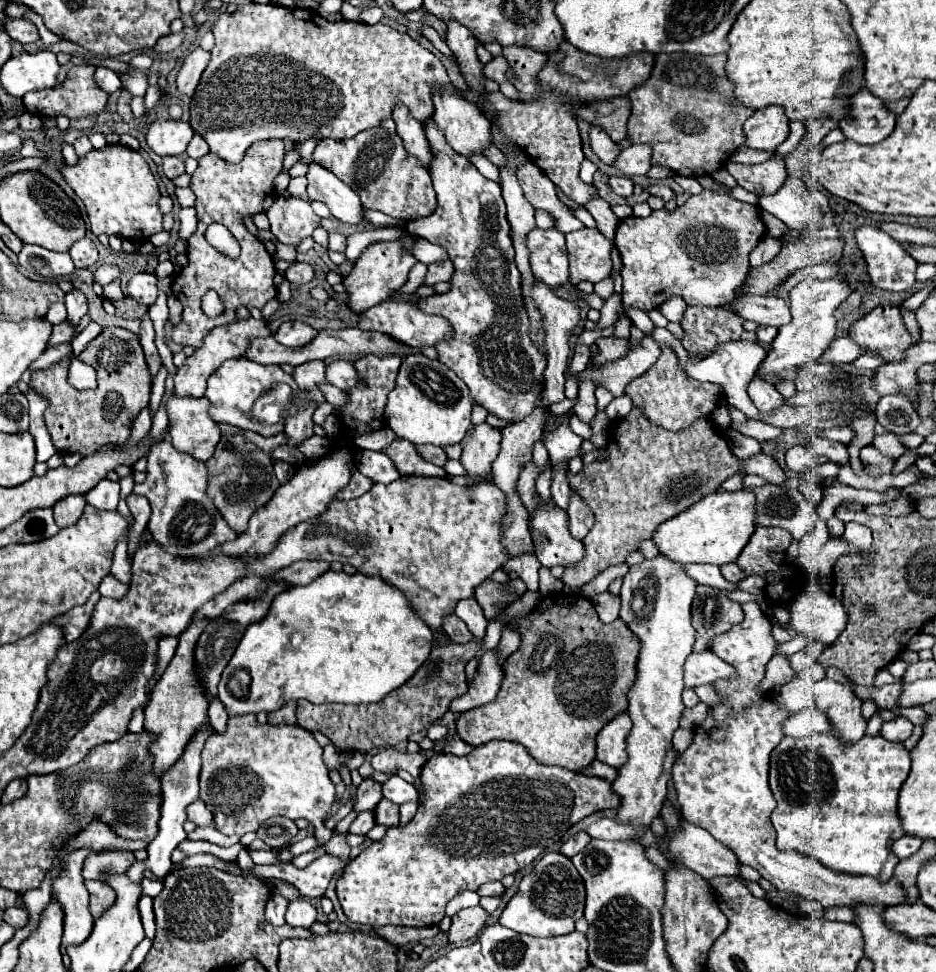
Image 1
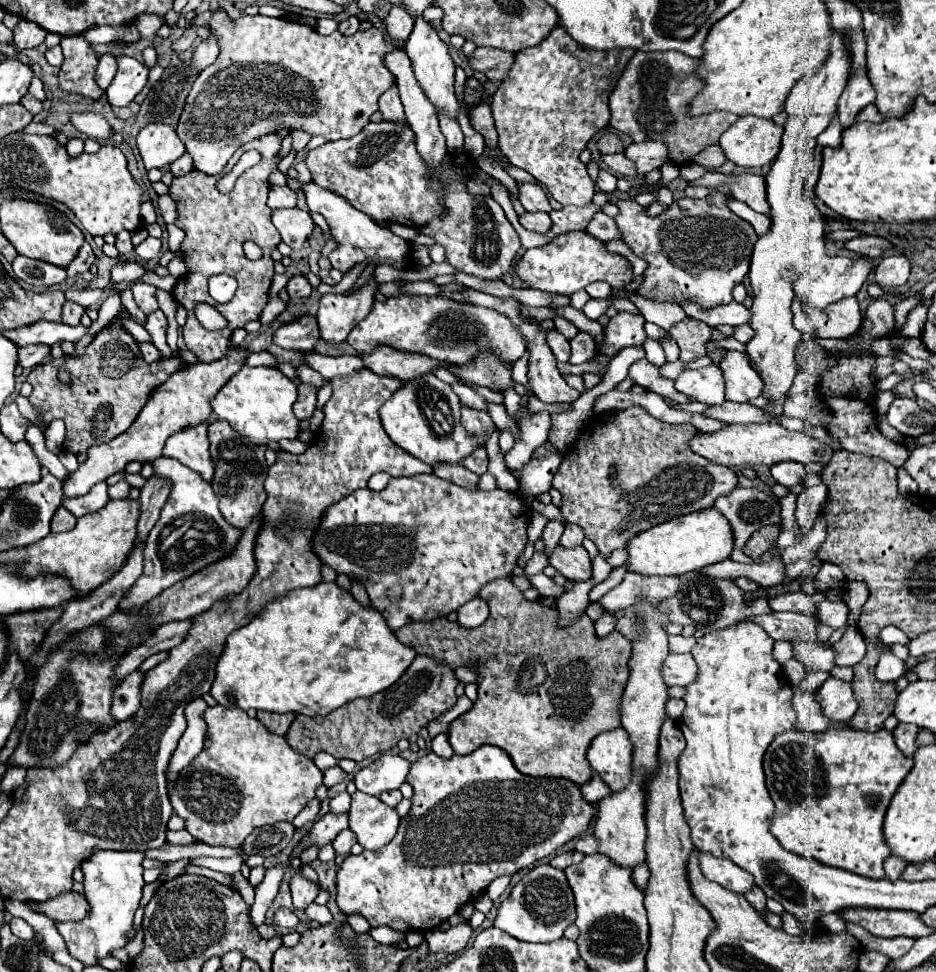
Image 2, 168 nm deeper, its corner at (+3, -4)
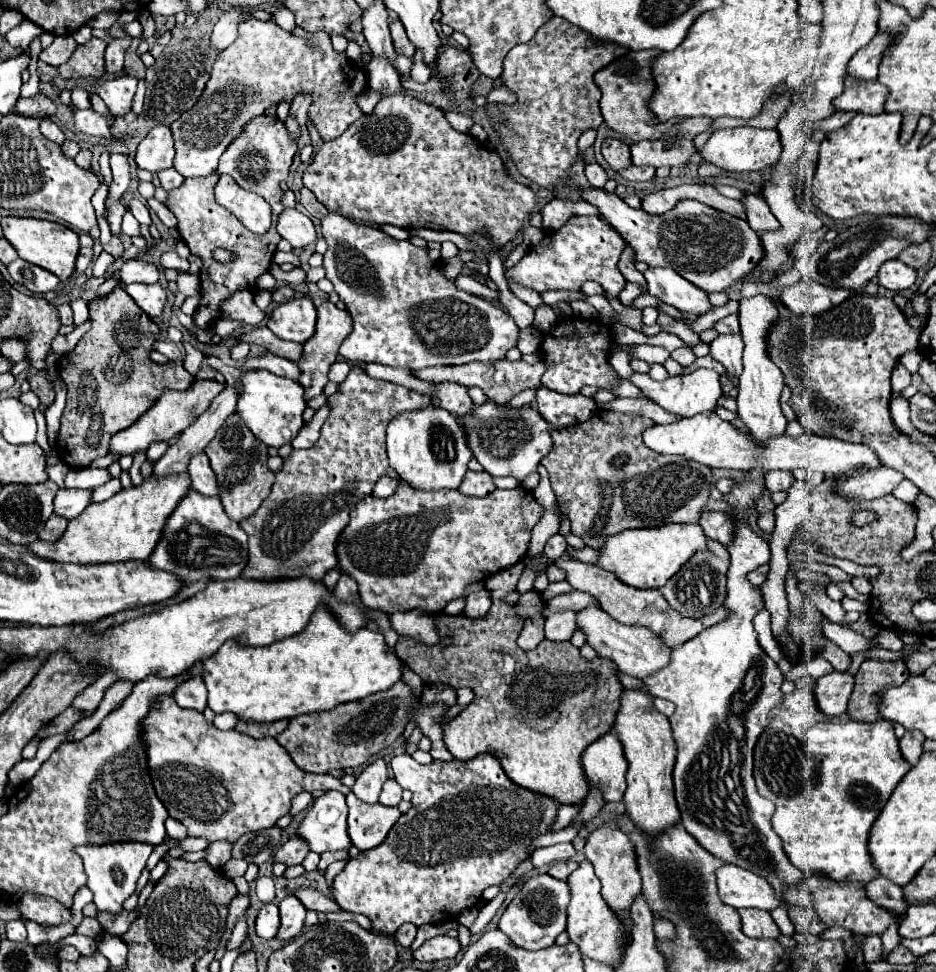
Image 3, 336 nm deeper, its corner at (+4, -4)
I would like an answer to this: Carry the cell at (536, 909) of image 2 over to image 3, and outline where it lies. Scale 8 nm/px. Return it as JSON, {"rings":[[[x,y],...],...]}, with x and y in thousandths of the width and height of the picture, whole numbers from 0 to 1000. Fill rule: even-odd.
{"rings":[[[575,900],[560,908],[549,927],[541,933],[534,943],[532,956],[538,958],[558,976],[581,976],[592,970],[592,966],[605,956],[605,929],[607,929],[607,908],[592,904],[588,900]],[[562,925],[562,927],[560,927]],[[568,925],[568,931],[566,927]]]}

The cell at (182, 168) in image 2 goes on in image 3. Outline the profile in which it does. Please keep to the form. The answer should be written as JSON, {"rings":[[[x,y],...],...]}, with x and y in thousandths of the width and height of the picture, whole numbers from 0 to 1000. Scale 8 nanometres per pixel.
{"rings":[[[175,174],[175,176],[171,176],[171,178],[169,178],[169,184],[171,184],[171,190],[173,190],[177,197],[184,197],[184,194],[192,192],[194,186],[197,186],[197,182],[190,180],[188,174]]]}

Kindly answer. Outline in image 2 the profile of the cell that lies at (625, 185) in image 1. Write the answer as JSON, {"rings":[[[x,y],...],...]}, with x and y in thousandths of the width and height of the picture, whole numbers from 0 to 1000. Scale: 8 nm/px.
{"rings":[[[642,174],[640,184],[638,184],[638,192],[640,192],[642,197],[655,199],[655,197],[659,197],[659,182],[657,182],[655,178],[651,178],[651,176],[644,176],[644,174]]]}

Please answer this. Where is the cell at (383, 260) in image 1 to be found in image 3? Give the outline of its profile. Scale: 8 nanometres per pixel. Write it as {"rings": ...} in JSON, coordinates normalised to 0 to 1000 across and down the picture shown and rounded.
{"rings":[[[346,310],[340,316],[338,343],[327,353],[323,353],[323,367],[318,369],[318,380],[323,382],[323,386],[318,388],[318,394],[325,398],[327,410],[333,410],[333,408],[338,408],[338,406],[342,406],[346,402],[346,396],[350,394],[353,376],[361,369],[361,357],[372,347],[374,341],[376,341],[376,328],[374,328],[372,320],[363,320],[353,310]]]}

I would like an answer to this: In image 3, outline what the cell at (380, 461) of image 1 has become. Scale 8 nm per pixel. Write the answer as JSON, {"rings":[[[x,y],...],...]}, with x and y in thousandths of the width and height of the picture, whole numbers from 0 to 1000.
{"rings":[[[408,491],[402,501],[400,501],[400,509],[406,511],[406,513],[415,513],[417,509],[421,509],[423,501],[425,501],[427,493],[417,493],[417,491]]]}

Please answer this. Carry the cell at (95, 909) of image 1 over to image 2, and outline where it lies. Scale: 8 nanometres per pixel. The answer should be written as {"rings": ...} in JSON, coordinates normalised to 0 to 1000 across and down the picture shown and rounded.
{"rings":[[[74,917],[72,921],[63,921],[63,925],[54,925],[50,929],[42,929],[42,939],[52,941],[59,948],[89,948],[97,937],[97,931],[91,921]]]}

